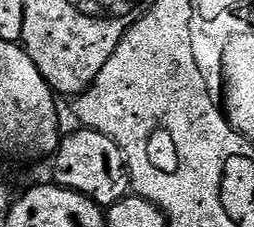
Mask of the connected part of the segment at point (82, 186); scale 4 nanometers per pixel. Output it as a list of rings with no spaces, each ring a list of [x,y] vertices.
[[[76,128],[72,135],[61,141],[60,147],[54,155],[56,167],[52,174],[55,185],[65,186],[79,194],[85,194],[88,198],[107,208],[118,200],[129,197],[132,177],[128,175],[128,161],[124,159],[122,148],[110,136],[106,136],[100,130]]]

